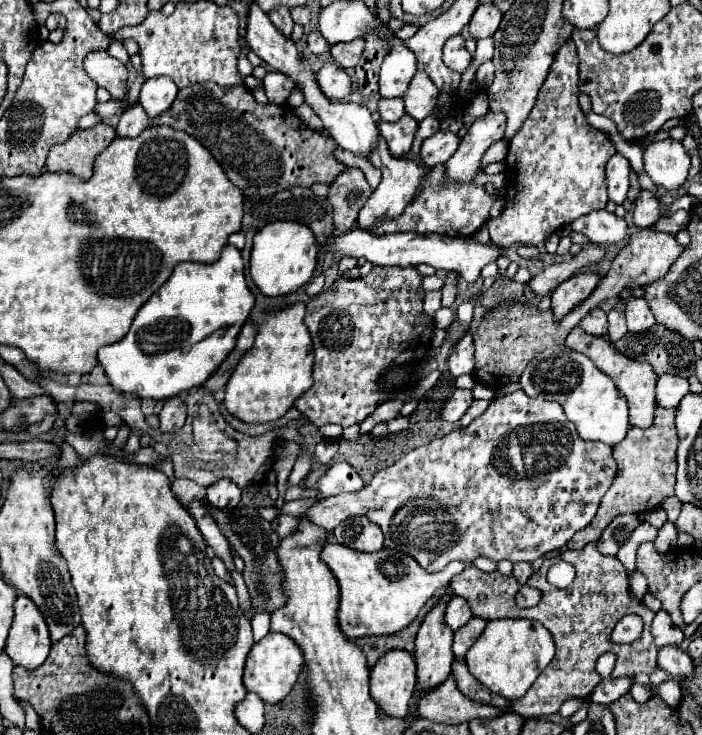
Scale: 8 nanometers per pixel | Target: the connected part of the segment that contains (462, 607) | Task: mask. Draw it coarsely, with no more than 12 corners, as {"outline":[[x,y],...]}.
{"outline":[[455,596],[447,602],[445,624],[453,632],[471,616],[469,604]]}

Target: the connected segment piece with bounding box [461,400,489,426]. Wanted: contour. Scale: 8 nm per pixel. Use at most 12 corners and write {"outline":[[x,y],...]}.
{"outline":[[473,400],[461,418],[461,426],[469,426],[489,406],[487,400]]}

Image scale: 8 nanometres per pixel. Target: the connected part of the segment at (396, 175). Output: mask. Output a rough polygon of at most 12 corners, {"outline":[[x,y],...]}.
{"outline":[[383,136],[369,152],[383,180],[359,212],[361,228],[399,216],[427,166],[393,158]]}

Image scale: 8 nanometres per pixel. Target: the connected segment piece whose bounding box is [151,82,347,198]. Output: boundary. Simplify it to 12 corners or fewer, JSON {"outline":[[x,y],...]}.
{"outline":[[245,84],[181,88],[151,120],[249,198],[331,184],[331,136]]}

